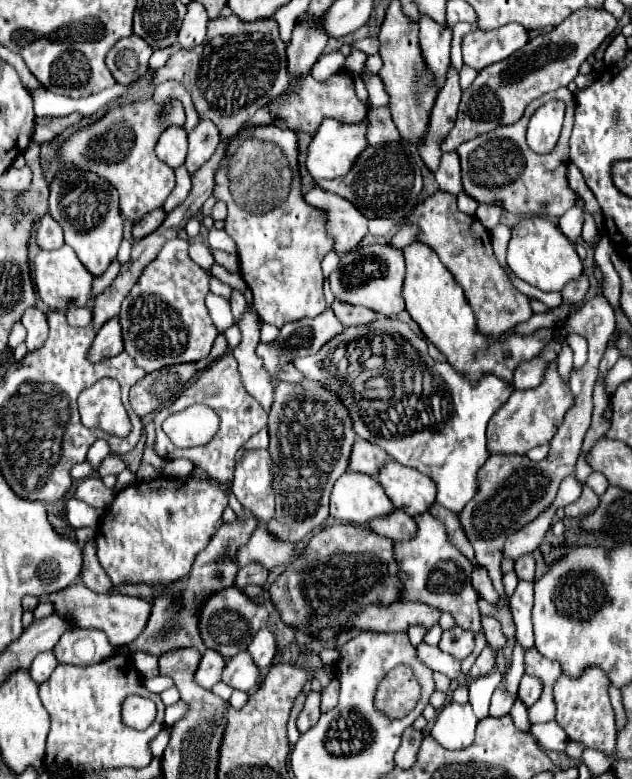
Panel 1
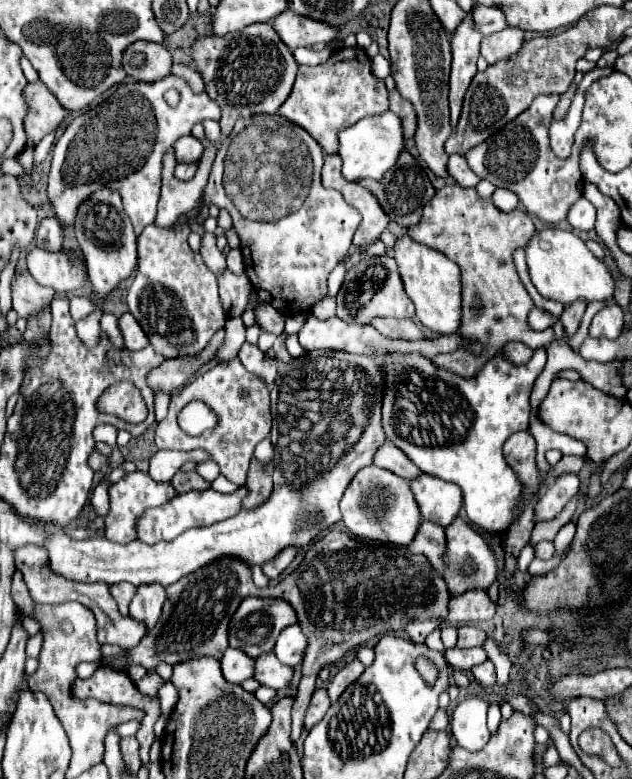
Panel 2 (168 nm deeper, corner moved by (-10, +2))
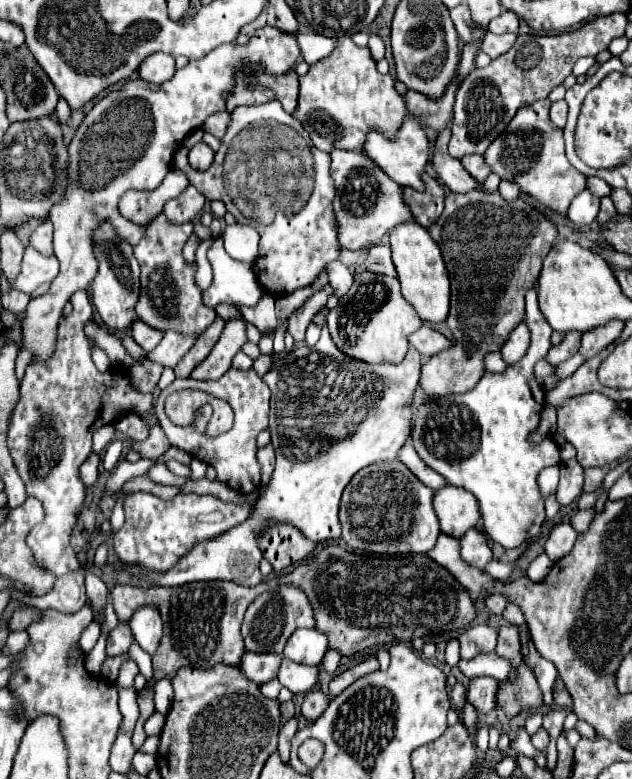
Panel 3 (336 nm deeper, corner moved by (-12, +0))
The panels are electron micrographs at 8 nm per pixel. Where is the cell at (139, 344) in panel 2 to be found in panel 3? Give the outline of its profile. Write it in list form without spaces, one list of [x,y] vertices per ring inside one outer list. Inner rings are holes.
[[[133,321],[133,325],[131,325],[131,337],[135,339],[135,343],[137,343],[145,353],[149,353],[149,351],[153,351],[153,349],[159,345],[163,333],[157,333],[157,329],[149,329],[149,327],[147,327],[145,323],[141,323],[141,321]]]

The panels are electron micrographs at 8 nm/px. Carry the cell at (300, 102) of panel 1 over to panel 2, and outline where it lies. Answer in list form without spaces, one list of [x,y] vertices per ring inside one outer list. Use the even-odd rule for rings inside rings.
[[[339,47],[333,51],[333,55],[325,63],[321,63],[317,67],[305,67],[305,65],[299,67],[293,91],[291,91],[289,99],[283,103],[283,107],[279,109],[279,115],[301,125],[323,147],[323,151],[327,155],[331,155],[331,153],[339,151],[337,133],[341,129],[355,125],[363,117],[381,115],[385,111],[389,111],[389,91],[387,91],[385,83],[375,79],[375,75],[371,73],[371,59],[367,57],[365,49],[361,49],[361,47]]]

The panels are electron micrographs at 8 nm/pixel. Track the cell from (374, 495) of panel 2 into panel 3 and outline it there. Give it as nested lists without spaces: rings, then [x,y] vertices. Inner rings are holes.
[[[381,461],[373,463],[369,467],[363,467],[355,473],[355,477],[349,481],[349,485],[343,491],[341,509],[339,509],[339,521],[343,525],[343,541],[347,543],[347,549],[353,553],[427,553],[433,549],[437,535],[441,533],[437,515],[431,505],[433,489],[421,485],[405,465],[399,461]]]

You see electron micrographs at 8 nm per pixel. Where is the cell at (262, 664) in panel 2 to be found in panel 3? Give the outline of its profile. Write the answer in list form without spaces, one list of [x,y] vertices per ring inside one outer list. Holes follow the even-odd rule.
[[[283,657],[281,667],[277,671],[277,679],[289,691],[293,691],[293,693],[305,693],[305,691],[309,691],[309,689],[315,687],[317,673],[319,673],[317,667],[299,665],[299,663],[293,663],[293,661],[289,661],[289,659]]]

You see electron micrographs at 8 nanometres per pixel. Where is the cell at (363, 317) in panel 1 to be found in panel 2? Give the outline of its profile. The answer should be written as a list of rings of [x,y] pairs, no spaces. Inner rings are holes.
[[[373,319],[373,327],[391,339],[405,339],[405,341],[417,341],[417,339],[425,339],[423,331],[419,325],[415,325],[411,319]]]

